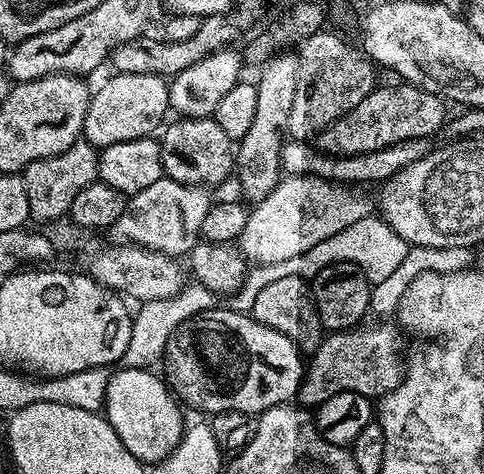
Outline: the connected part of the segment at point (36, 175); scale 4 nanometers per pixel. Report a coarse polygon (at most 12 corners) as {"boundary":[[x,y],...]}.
{"boundary":[[81,138],[28,164],[31,220],[70,213],[99,179],[100,149]]}

